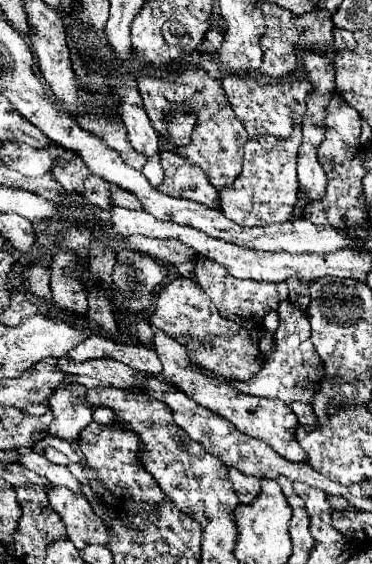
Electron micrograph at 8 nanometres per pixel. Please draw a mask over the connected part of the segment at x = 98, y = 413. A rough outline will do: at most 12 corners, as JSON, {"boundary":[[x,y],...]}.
{"boundary":[[96,406],[92,416],[98,424],[114,424],[114,410]]}

